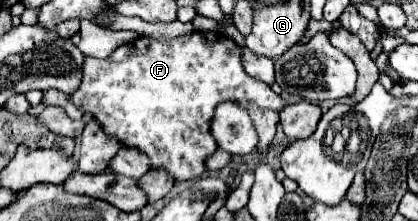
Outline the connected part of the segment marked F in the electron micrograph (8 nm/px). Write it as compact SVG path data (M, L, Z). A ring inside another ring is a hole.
M192 32L172 40L138 36L136 40L118 46L108 58L86 56L82 66L82 84L68 96L80 112L94 116L108 138L116 138L122 146L146 154L150 170L164 168L176 182L194 180L206 172L206 160L218 148L210 126L220 102L230 100L242 108L254 104L262 110L274 112L282 112L286 106L286 100L274 94L268 84L252 78L244 70L240 46L232 38L216 32Z

